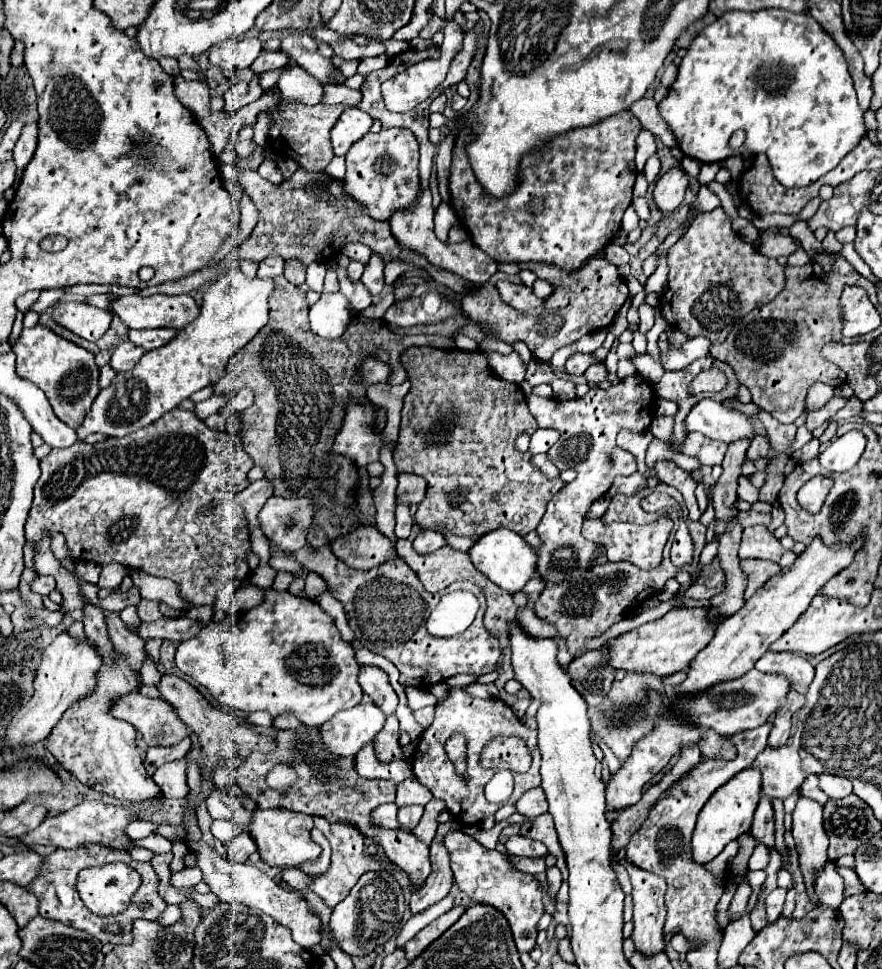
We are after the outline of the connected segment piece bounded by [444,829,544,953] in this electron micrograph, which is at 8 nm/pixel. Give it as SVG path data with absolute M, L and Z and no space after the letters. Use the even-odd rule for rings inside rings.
M450 831L444 837L444 847L450 853L450 865L454 871L454 879L458 887L474 901L480 905L490 905L498 909L506 919L512 929L516 947L520 953L530 953L536 947L536 923L542 917L542 893L544 889L540 883L528 875L516 871L506 857L500 851L488 851L480 843L476 843L472 837L468 837L462 831Z

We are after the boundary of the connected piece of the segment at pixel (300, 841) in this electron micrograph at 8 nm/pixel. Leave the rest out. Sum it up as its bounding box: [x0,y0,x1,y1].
[246,809,320,867]

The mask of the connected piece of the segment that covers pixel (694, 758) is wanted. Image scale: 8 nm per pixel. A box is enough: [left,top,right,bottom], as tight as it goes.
[670,745,700,781]

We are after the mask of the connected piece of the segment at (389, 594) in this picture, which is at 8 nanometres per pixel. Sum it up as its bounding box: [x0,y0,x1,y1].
[294,545,502,689]

